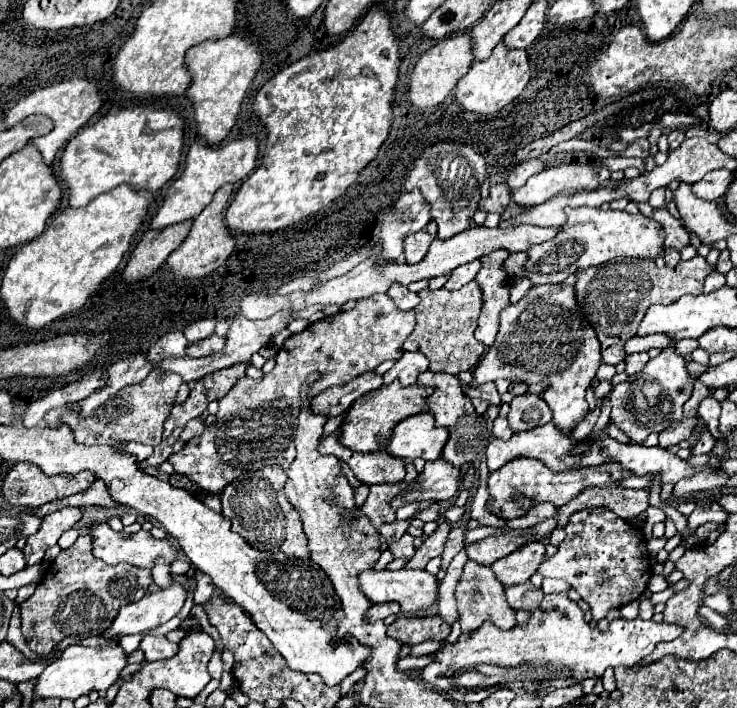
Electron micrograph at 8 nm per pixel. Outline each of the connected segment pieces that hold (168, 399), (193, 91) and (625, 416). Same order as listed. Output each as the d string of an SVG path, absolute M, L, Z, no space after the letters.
M154 368L146 380L142 380L140 384L134 384L134 386L128 386L128 388L122 388L118 392L116 398L112 398L106 406L102 406L94 416L88 416L88 418L80 418L78 416L78 408L74 408L72 414L64 414L60 418L60 424L56 426L62 426L62 424L68 424L72 434L74 434L74 440L80 442L80 444L114 444L118 440L136 440L136 442L142 442L142 444L148 444L148 446L158 446L160 444L160 438L162 438L162 424L164 420L168 418L172 406L176 399L176 394L182 385L183 380L181 376L176 376L174 372L164 372L164 376L160 376L160 370Z
M240 36L202 42L198 46L192 46L190 52L186 54L184 64L192 74L186 98L192 102L198 134L208 142L208 146L216 146L228 136L240 112L242 98L246 96L246 90L256 70L260 68L260 62L262 54L258 52L258 48Z
M668 346L660 352L660 356L656 356L654 360L676 360L676 386L670 384L672 380L662 380L654 376L654 372L644 376L638 374L634 378L628 378L626 382L618 384L612 394L610 394L610 400L612 400L612 414L610 414L610 420L632 440L632 442L644 442L646 436L650 432L662 432L664 428L668 428L674 420L678 420L682 416L682 406L684 402L690 398L692 394L692 386L694 386L694 380L688 378L686 374L686 368L684 368L684 356L680 356L676 352L674 346Z

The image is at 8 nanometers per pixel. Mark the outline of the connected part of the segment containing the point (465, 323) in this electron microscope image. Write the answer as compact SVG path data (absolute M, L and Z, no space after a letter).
M468 282L460 290L422 290L420 304L414 310L416 326L412 334L404 340L404 350L418 350L428 356L430 372L458 374L462 370L472 370L486 346L474 338L476 320L482 308L482 292L476 282Z

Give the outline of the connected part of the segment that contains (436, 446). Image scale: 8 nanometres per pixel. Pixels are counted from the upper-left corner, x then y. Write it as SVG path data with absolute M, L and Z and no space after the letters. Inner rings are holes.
M420 412L416 416L408 416L392 428L386 442L382 442L384 452L398 456L402 460L436 460L448 440L448 432L444 428L434 426L434 418L428 412Z

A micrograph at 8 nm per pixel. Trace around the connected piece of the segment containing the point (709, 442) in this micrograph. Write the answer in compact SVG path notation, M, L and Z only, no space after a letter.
M704 426L700 432L698 432L698 442L692 446L692 454L708 454L714 446L714 438L710 434L710 430Z

